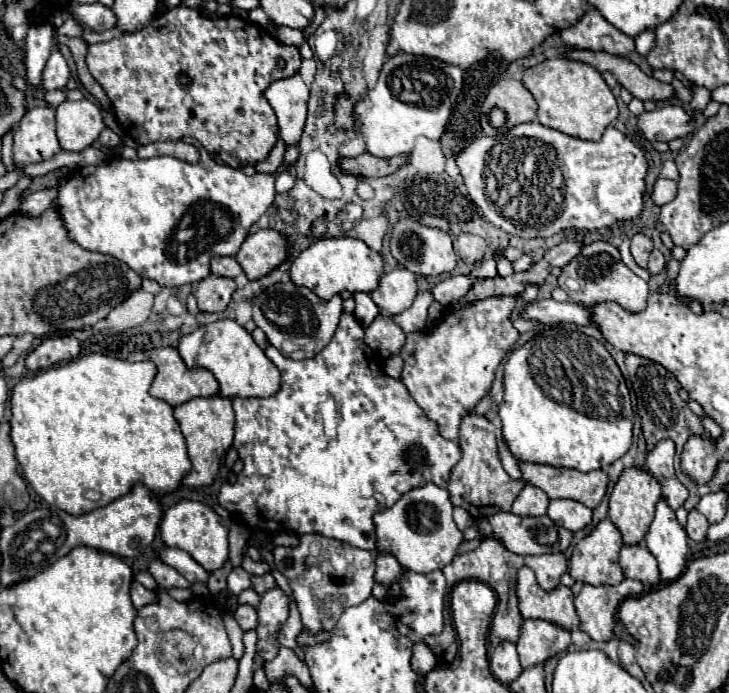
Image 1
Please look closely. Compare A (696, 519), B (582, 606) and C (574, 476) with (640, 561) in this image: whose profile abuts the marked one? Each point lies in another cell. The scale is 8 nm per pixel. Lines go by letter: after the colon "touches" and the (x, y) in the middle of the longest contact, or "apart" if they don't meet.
A: apart
B: touches (638, 580)
C: apart

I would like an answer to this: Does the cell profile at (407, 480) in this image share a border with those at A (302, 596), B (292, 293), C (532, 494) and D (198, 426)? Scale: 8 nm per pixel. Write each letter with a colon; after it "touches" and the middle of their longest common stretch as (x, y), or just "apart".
A: touches (338, 540)
B: touches (311, 356)
C: apart
D: touches (234, 421)

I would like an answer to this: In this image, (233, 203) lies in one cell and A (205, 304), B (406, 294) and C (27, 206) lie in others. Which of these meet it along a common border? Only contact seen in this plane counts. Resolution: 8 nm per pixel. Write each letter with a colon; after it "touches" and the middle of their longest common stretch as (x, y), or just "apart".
A: touches (202, 279)
B: apart
C: touches (54, 197)

